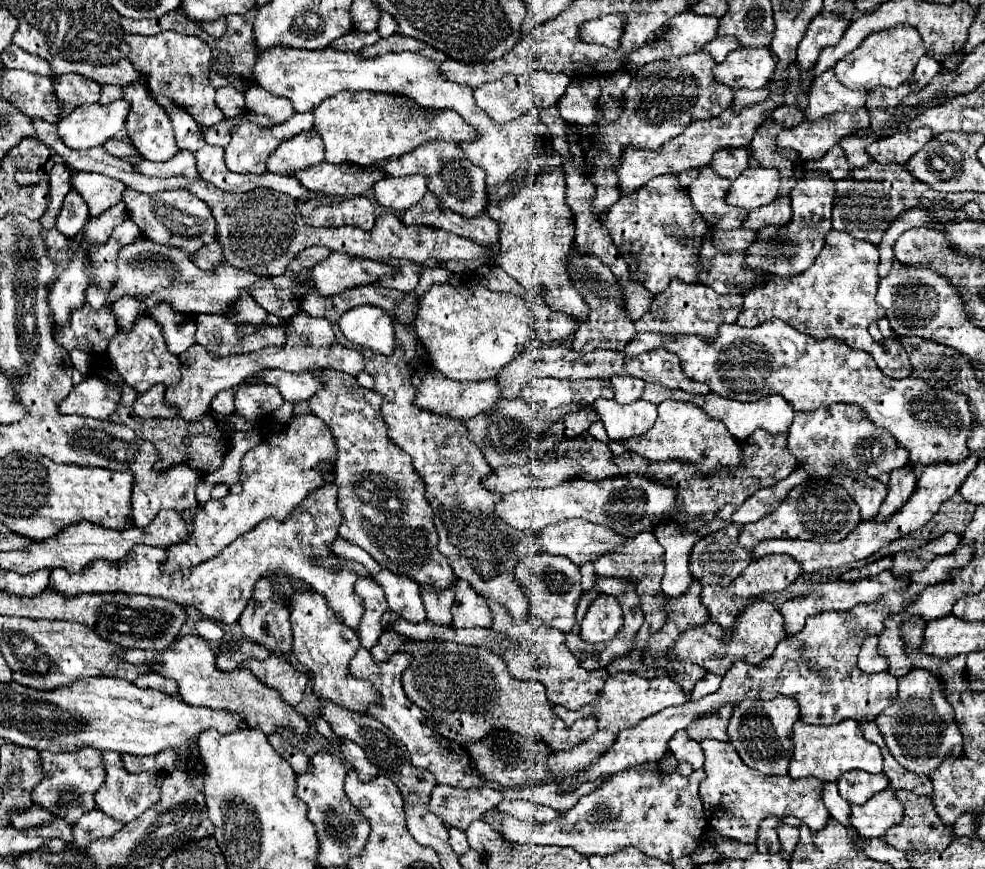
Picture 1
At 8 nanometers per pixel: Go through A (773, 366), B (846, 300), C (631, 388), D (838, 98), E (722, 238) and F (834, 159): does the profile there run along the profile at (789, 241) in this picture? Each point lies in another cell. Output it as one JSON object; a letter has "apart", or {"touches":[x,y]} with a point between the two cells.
{"A":"apart","B":{"touches":[805,269]},"C":"apart","D":"apart","E":{"touches":[752,244]},"F":{"touches":[823,170]}}

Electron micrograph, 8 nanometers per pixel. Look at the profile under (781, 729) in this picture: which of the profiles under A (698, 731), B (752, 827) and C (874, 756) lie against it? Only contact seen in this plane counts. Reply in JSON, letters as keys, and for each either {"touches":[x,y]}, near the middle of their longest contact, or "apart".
{"A":{"touches":[728,724]},"B":{"touches":[751,767]},"C":{"touches":[789,765]}}

